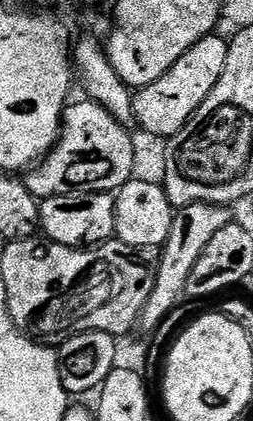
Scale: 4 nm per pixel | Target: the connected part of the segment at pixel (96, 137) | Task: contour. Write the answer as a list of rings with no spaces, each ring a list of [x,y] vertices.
[[[73,100],[65,108],[60,140],[43,161],[27,170],[23,178],[25,187],[38,199],[75,193],[115,194],[127,181],[133,180],[136,145],[129,130],[95,101],[83,100]]]

